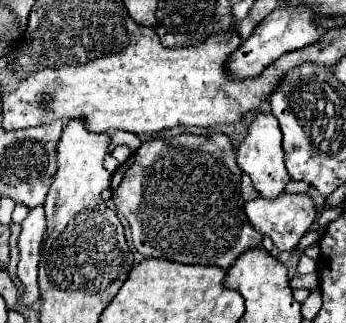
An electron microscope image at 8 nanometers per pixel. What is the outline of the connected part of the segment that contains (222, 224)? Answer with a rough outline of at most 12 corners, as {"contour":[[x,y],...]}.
{"contour":[[224,133],[144,141],[114,171],[144,257],[262,249]]}

